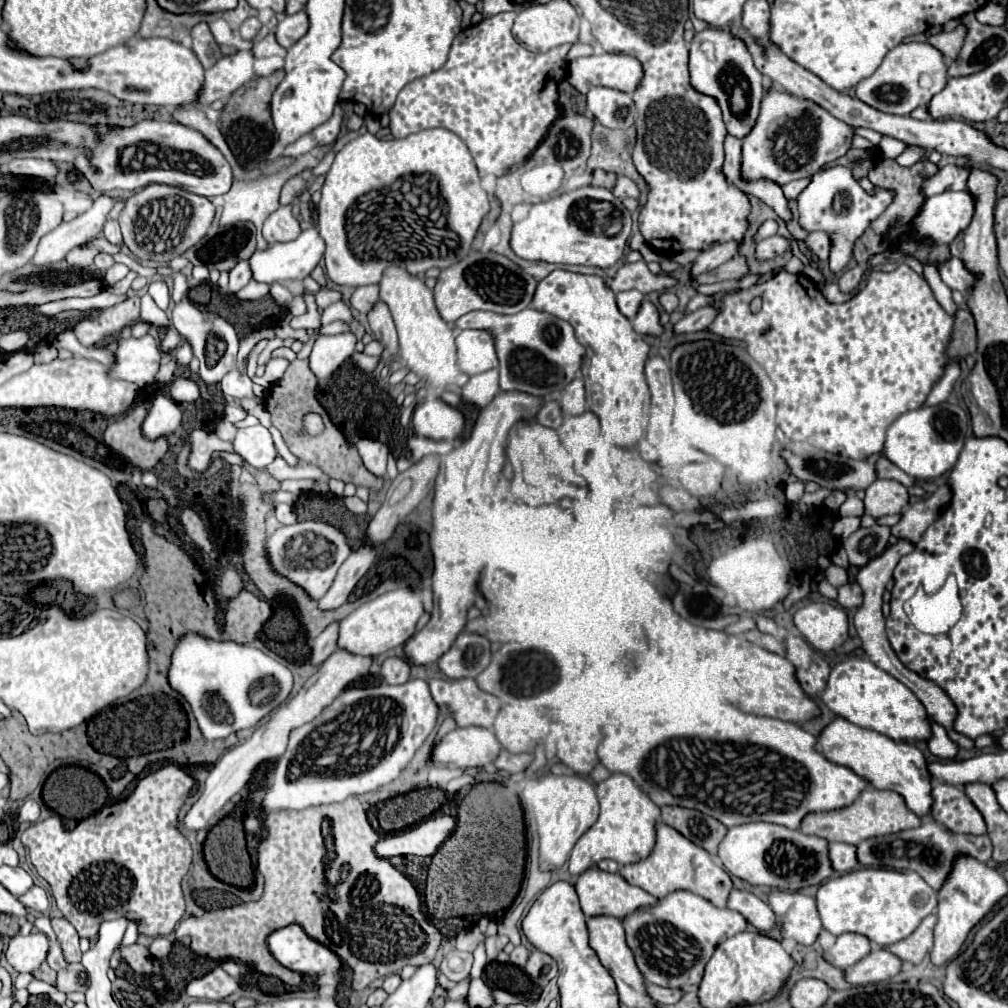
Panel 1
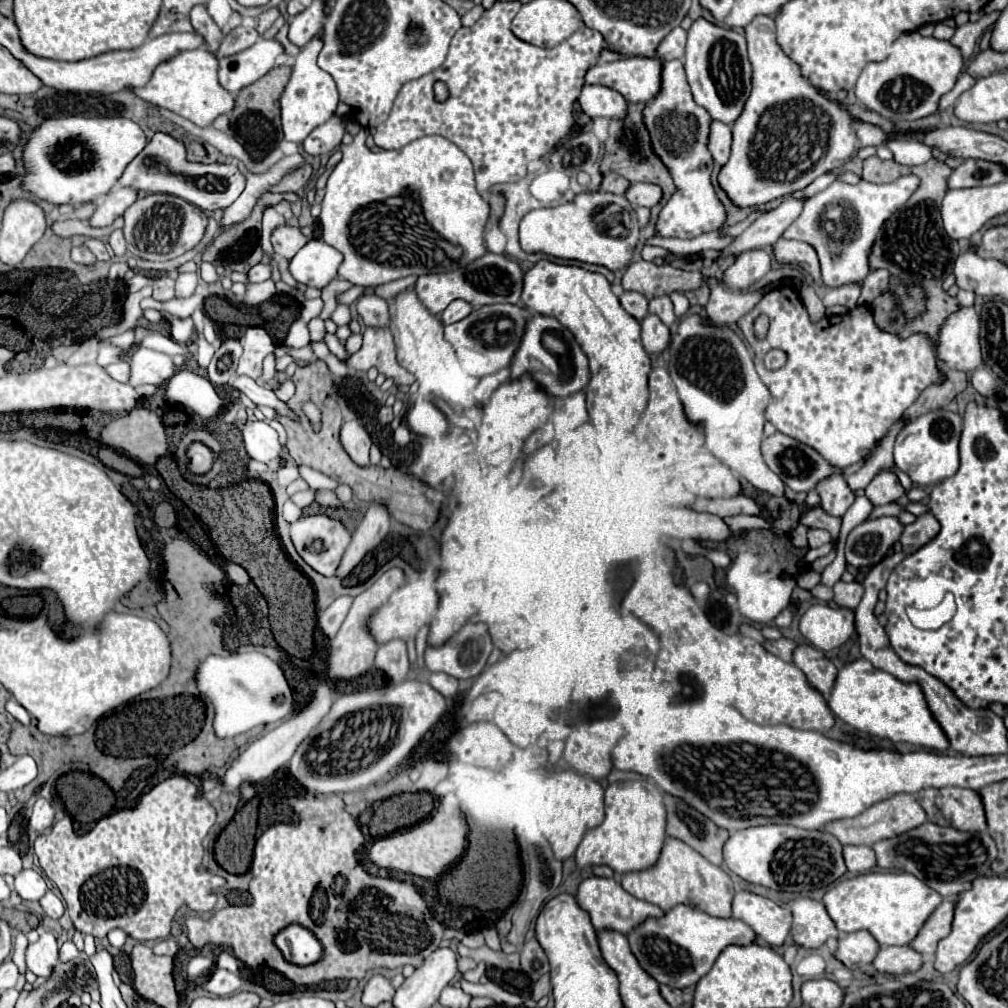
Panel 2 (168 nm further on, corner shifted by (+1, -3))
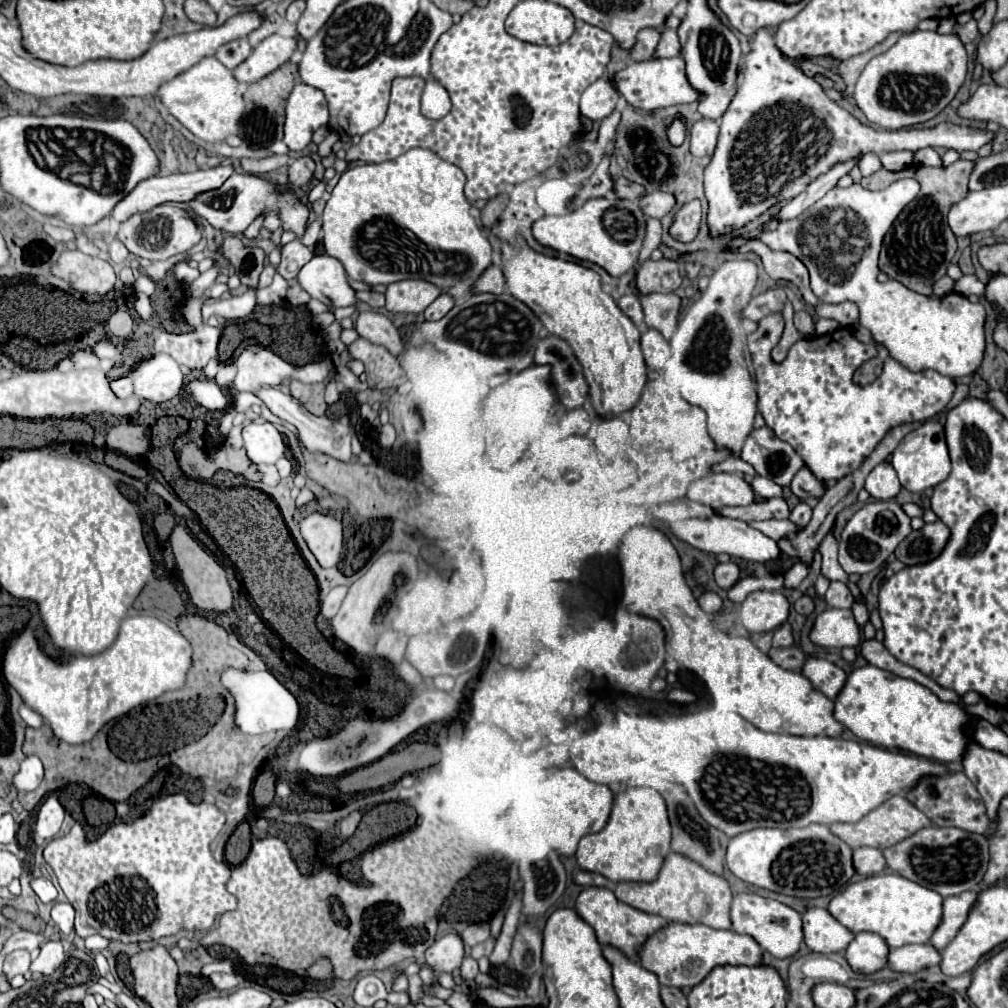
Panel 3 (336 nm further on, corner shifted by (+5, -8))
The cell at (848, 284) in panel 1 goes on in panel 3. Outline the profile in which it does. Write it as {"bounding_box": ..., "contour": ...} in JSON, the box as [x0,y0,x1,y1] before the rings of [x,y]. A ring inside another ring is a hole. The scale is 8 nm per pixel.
{"bounding_box":[817,303,859,327],"contour":[[[839,303],[839,305],[817,305],[817,315],[825,319],[835,319],[843,327],[857,327],[859,323],[859,309],[855,303]]]}

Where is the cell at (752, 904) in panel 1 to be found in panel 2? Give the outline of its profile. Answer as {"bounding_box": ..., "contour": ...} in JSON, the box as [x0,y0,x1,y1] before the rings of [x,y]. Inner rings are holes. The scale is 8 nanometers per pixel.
{"bounding_box":[733,892,791,946],"contour":[[[737,892],[733,898],[733,918],[749,924],[757,936],[767,940],[771,946],[785,942],[791,928],[791,912],[777,906],[769,898]]]}

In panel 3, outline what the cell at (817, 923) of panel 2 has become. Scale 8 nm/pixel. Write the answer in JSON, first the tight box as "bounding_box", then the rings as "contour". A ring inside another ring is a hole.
{"bounding_box":[803,907,855,955],"contour":[[[811,907],[803,913],[803,931],[807,947],[823,955],[845,951],[855,937],[855,933],[843,927],[827,909],[819,907]]]}

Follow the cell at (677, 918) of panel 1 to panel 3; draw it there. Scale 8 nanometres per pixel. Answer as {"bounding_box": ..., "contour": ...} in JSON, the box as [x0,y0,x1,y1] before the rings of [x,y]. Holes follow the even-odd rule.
{"bounding_box":[639,923,763,987],"contour":[[[669,923],[661,931],[653,933],[645,945],[639,949],[641,965],[659,977],[661,985],[669,987],[695,987],[701,983],[711,969],[719,965],[761,965],[763,949],[757,945],[753,937],[711,929],[707,925],[685,925],[685,923]]]}

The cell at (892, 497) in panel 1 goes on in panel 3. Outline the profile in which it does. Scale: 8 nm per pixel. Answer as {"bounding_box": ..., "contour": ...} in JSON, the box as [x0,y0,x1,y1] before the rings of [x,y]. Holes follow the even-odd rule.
{"bounding_box":[865,461,901,501],"contour":[[[889,461],[879,463],[879,465],[867,475],[865,489],[869,491],[869,495],[871,495],[873,499],[879,499],[879,501],[893,499],[893,497],[901,491],[901,485],[899,485],[899,479],[897,479],[897,473],[895,473],[893,465],[891,465]]]}

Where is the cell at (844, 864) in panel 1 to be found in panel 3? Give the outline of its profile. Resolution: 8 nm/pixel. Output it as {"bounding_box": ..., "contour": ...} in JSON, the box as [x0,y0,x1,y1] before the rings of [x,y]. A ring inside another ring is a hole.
{"bounding_box":[853,847,887,875],"contour":[[[875,847],[855,849],[853,863],[855,863],[855,871],[861,875],[877,875],[877,873],[885,871],[885,867],[887,867],[883,851],[875,849]]]}

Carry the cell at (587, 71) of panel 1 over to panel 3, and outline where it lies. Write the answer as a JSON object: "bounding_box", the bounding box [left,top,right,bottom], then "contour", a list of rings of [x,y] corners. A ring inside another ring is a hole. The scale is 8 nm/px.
{"bounding_box":[615,57,701,111],"contour":[[[671,57],[671,59],[651,59],[643,63],[629,63],[623,71],[615,75],[619,93],[631,103],[633,107],[655,111],[661,107],[681,105],[681,103],[695,103],[699,101],[701,93],[691,87],[685,75],[685,61],[683,57]]]}

